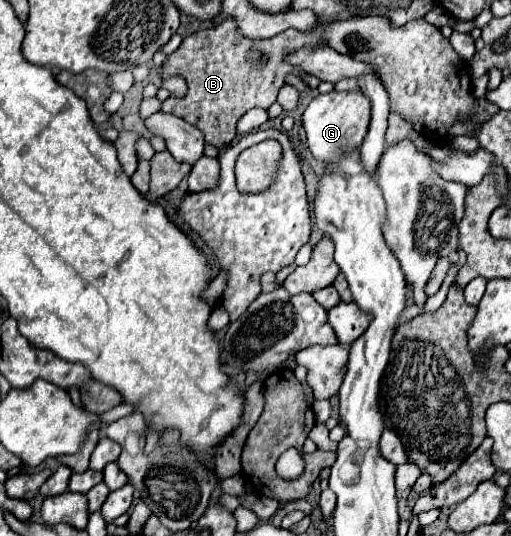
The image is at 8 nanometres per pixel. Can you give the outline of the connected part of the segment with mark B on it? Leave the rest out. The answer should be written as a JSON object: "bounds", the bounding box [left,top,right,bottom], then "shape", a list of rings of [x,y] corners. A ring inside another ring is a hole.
{"bounds":[160,19,320,147],"shape":[[[232,19],[222,21],[218,27],[202,29],[182,41],[182,45],[168,55],[164,65],[160,67],[160,79],[168,77],[184,77],[188,83],[188,93],[184,99],[166,99],[162,103],[164,113],[172,113],[176,117],[182,117],[184,121],[196,125],[208,143],[214,147],[228,145],[236,137],[236,123],[240,117],[250,111],[252,107],[268,109],[276,97],[280,87],[284,85],[284,77],[288,73],[296,73],[304,77],[300,69],[294,69],[284,61],[284,57],[300,47],[306,45],[320,45],[320,37],[316,33],[300,33],[296,29],[288,29],[272,39],[260,39],[250,41],[244,37]],[[260,49],[262,59],[260,61],[248,61],[248,51]]]}

